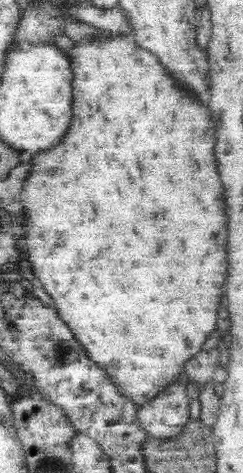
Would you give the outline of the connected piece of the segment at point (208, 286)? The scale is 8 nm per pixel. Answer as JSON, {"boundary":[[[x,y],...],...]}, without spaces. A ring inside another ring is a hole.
{"boundary":[[[95,30],[94,33],[86,35],[82,41],[73,41],[72,47],[68,49],[66,58],[68,58],[68,66],[70,66],[70,72],[72,72],[72,83],[70,83],[70,89],[72,89],[72,119],[70,119],[70,125],[66,129],[66,133],[60,137],[60,141],[56,145],[52,145],[50,149],[40,151],[33,154],[32,161],[26,171],[26,177],[22,181],[22,189],[17,194],[17,207],[21,211],[21,224],[24,229],[23,247],[26,253],[27,260],[31,265],[34,275],[36,275],[37,285],[40,288],[40,292],[44,295],[48,301],[46,295],[50,295],[54,299],[53,307],[58,307],[58,314],[62,321],[68,323],[68,327],[74,331],[76,339],[86,347],[88,355],[92,360],[98,362],[106,371],[108,375],[123,389],[123,394],[126,397],[132,398],[132,401],[136,404],[144,403],[144,401],[150,401],[152,397],[156,397],[156,393],[160,393],[168,383],[172,383],[174,379],[182,372],[182,366],[184,363],[196,355],[204,343],[204,339],[208,337],[208,333],[214,329],[216,325],[216,307],[220,303],[220,291],[222,291],[222,283],[226,279],[226,213],[224,213],[224,195],[222,195],[222,185],[220,185],[220,179],[218,179],[218,169],[216,169],[216,157],[214,157],[216,138],[215,131],[216,126],[214,123],[214,116],[212,115],[209,106],[197,97],[197,93],[194,93],[190,87],[181,85],[179,81],[173,76],[173,73],[164,67],[163,63],[160,63],[160,58],[151,51],[148,51],[144,47],[140,47],[138,42],[132,36],[126,36],[122,34],[112,34]]]}

